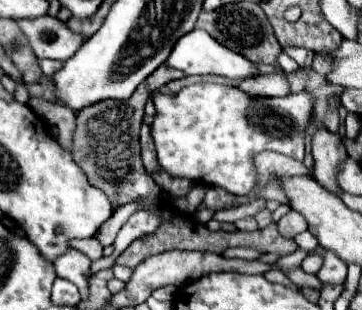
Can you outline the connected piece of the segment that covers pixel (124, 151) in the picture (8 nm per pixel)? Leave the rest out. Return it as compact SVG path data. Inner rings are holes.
M159 66L153 74L149 74L149 78L145 78L145 82L141 82L141 86L137 86L131 98L105 100L89 106L87 110L93 110L91 124L81 124L85 120L81 120L81 116L77 114L77 130L73 136L73 158L87 174L89 182L101 188L109 196L111 204L123 206L135 198L153 200L161 192L161 188L153 182L153 178L143 168L141 148L139 148L139 128L141 128L143 110L149 94L157 92L163 84L183 76L185 74L181 74L179 70Z

